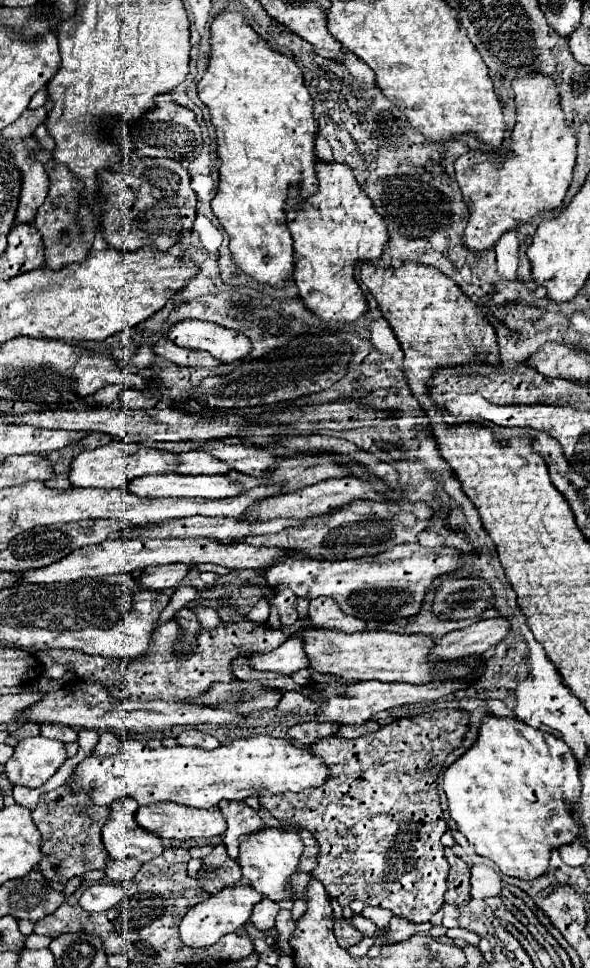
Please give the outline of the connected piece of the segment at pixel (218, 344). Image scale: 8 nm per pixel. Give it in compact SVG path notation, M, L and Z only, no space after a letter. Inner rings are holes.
M181 321L169 331L169 337L179 347L209 351L221 363L233 363L253 351L251 339L241 331L219 327L217 323L207 321Z

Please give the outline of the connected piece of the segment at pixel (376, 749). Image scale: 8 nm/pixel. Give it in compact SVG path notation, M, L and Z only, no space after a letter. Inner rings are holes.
M441 709L397 719L367 737L327 737L315 741L309 745L309 751L317 753L325 765L329 765L329 781L317 789L303 789L301 793L271 795L265 789L265 793L259 795L259 803L279 819L283 827L309 829L313 833L319 843L319 863L313 869L313 875L325 885L329 897L335 897L341 905L349 905L353 899L367 901L369 905L389 907L395 915L401 915L411 923L425 923L443 905L449 873L449 863L439 841L447 831L447 825L439 803L437 775L445 757L461 745L467 723L469 715L465 711Z

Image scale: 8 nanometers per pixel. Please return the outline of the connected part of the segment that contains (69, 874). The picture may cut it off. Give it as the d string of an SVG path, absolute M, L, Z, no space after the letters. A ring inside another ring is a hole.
M61 785L45 793L33 811L33 821L43 835L43 859L39 871L51 881L67 881L87 873L89 869L105 869L105 847L101 843L101 827L109 819L109 807L97 807L85 793L69 793L69 785Z

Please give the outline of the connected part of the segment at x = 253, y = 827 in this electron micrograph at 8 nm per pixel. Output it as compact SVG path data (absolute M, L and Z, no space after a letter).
M221 801L219 809L227 821L227 831L221 835L223 845L229 853L229 857L233 857L233 861L237 861L239 839L245 833L257 833L257 829L265 829L265 823L259 817L259 813L255 809L251 809L245 801Z

